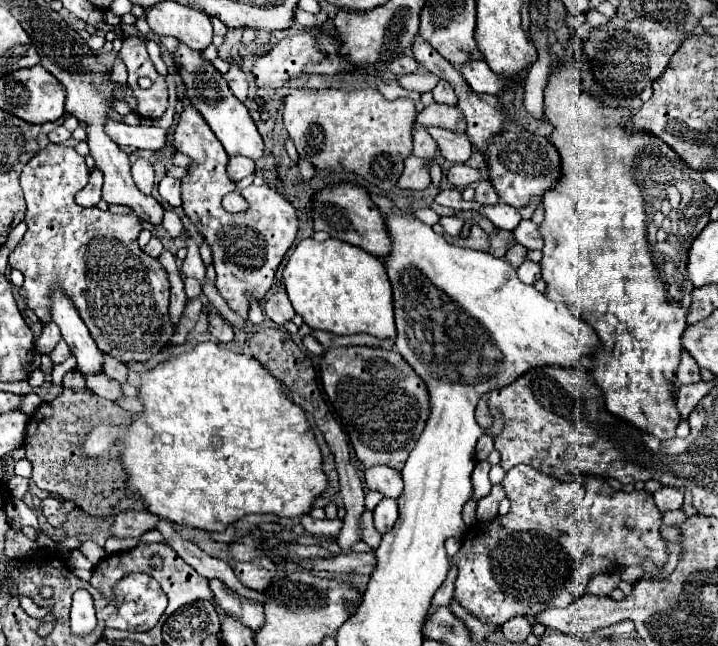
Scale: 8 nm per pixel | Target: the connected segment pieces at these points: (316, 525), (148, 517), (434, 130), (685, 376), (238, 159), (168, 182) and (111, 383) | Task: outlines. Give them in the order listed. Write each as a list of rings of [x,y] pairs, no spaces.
[[[305,515],[301,519],[301,525],[305,527],[307,533],[311,535],[317,535],[317,537],[327,537],[327,535],[337,535],[341,531],[341,519],[335,519],[335,521],[329,521],[329,519],[323,519],[323,521],[317,521],[317,519],[311,519],[309,515]]]
[[[121,511],[119,515],[115,515],[109,531],[111,531],[111,537],[117,537],[117,539],[127,539],[127,537],[137,539],[145,531],[153,529],[157,521],[159,517],[147,511]]]
[[[427,127],[427,131],[437,141],[439,149],[447,161],[465,163],[469,159],[471,141],[469,141],[467,133],[455,133],[455,131],[443,129],[443,127]]]
[[[687,351],[681,353],[681,365],[679,365],[679,369],[677,369],[677,381],[679,381],[681,385],[689,385],[689,383],[701,381],[699,367],[695,365],[695,361],[689,357]]]
[[[243,155],[229,157],[227,173],[229,173],[229,177],[231,177],[233,181],[239,181],[239,179],[255,173],[255,161],[249,159],[249,157],[243,157]]]
[[[165,175],[161,179],[161,183],[159,183],[159,193],[171,207],[181,205],[181,181],[179,179]]]
[[[93,373],[93,375],[83,375],[85,377],[85,383],[87,383],[87,389],[91,389],[95,395],[103,397],[103,399],[109,399],[109,401],[115,401],[119,399],[123,393],[119,389],[119,383],[103,373]]]

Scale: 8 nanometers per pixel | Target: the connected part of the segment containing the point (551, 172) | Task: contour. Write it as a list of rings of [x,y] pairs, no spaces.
[[[527,129],[505,131],[489,141],[489,177],[501,201],[517,209],[527,207],[533,197],[543,197],[561,179],[561,157],[547,137],[529,133]]]

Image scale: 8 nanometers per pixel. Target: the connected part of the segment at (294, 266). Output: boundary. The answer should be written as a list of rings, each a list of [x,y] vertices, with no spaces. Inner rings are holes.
[[[313,237],[301,239],[285,265],[283,283],[293,309],[311,329],[335,335],[367,333],[381,339],[395,337],[393,297],[385,265],[379,257],[351,243],[333,237],[327,241],[315,241]]]

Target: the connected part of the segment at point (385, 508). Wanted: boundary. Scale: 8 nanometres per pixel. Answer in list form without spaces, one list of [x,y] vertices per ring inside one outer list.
[[[381,499],[379,505],[373,509],[375,515],[375,527],[381,533],[387,533],[387,529],[393,527],[397,521],[397,501],[395,499]]]

